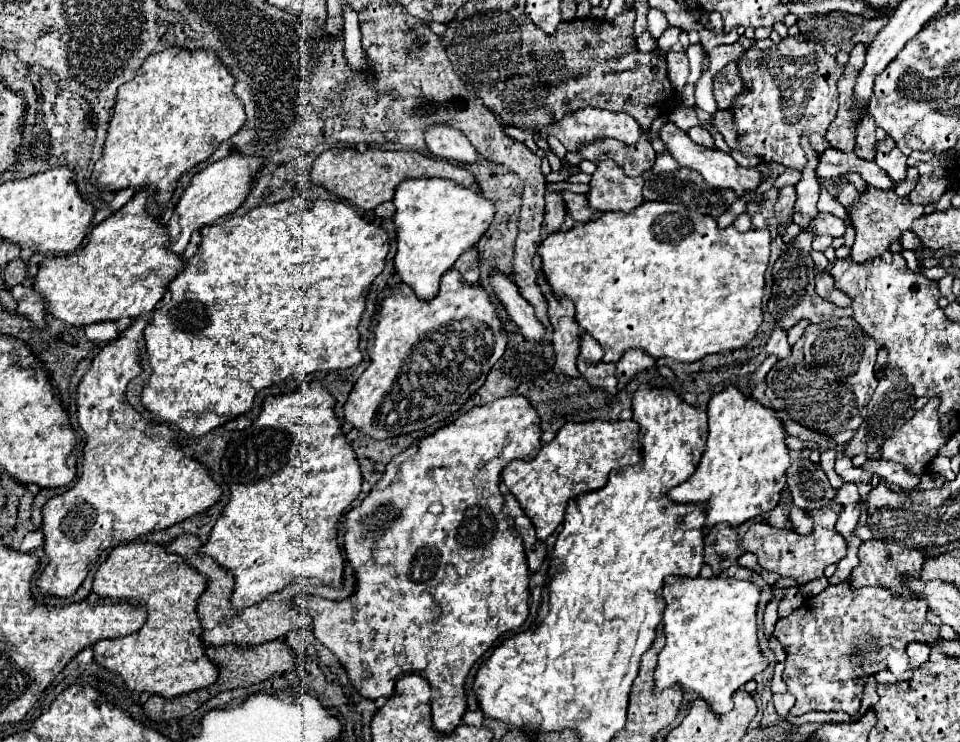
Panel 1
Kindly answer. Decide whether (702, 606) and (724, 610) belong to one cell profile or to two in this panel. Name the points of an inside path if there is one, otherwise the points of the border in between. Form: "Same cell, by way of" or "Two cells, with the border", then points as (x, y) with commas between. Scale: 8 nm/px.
Same cell, by way of (709, 615)

